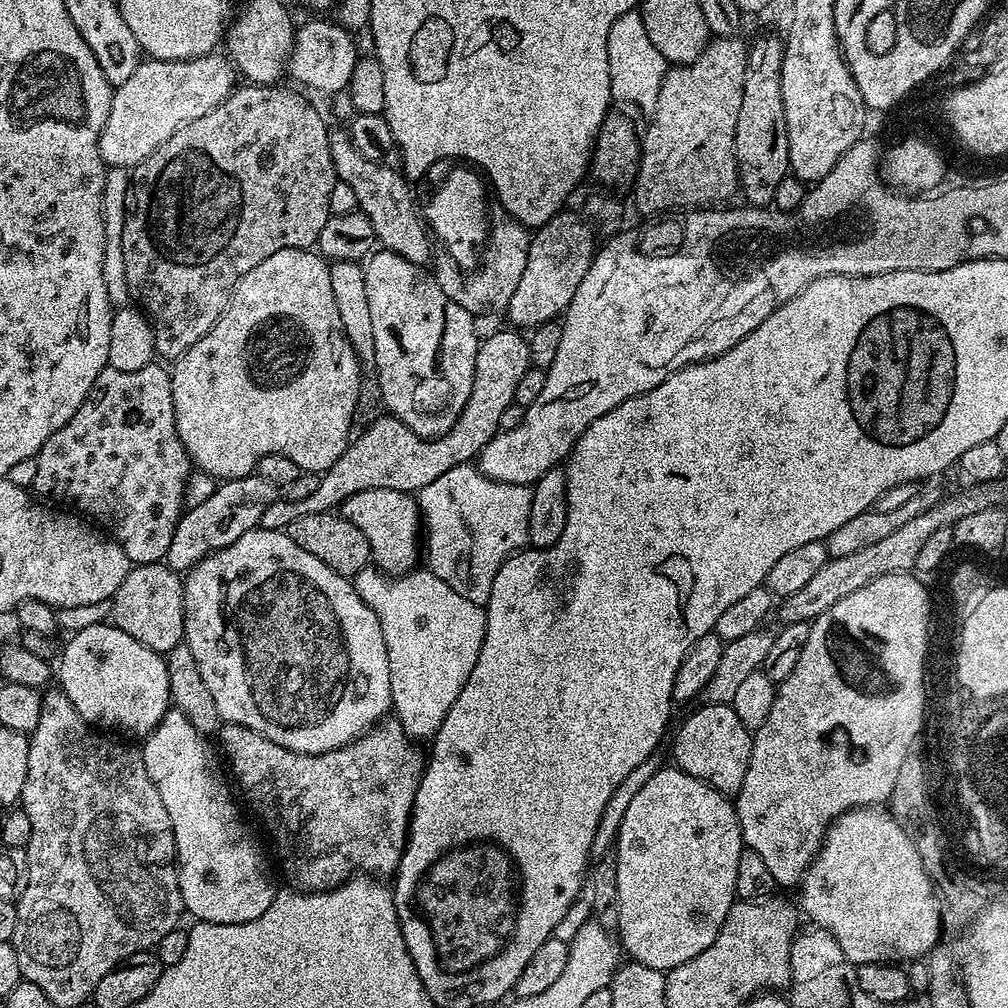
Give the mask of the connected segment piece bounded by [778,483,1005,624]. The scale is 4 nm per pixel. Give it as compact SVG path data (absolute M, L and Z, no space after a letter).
M999 483L978 484L968 486L965 492L956 492L953 496L945 495L934 506L930 506L930 510L918 514L918 518L910 518L910 522L892 531L879 542L874 542L864 547L863 550L857 550L854 554L846 554L846 558L830 558L826 566L822 566L822 570L818 570L818 574L814 574L814 578L810 578L810 582L802 586L802 590L785 596L779 601L778 614L780 610L781 621L784 624L793 624L803 620L811 622L826 610L830 610L834 602L842 602L842 598L854 594L854 590L874 582L874 578L915 569L918 562L918 550L922 550L922 542L926 542L926 538L930 538L934 530L951 528L953 524L966 518L966 514L974 514L978 510L1003 505L1005 502L1003 494L1000 493L1000 487Z

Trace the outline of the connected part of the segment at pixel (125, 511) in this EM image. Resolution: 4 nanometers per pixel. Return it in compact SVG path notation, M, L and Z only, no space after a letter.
M153 362L142 366L142 370L129 372L105 366L94 378L94 386L82 406L74 410L74 418L54 430L34 457L38 470L31 491L41 501L63 506L95 522L116 541L133 565L154 564L167 557L172 535L185 511L184 487L194 468L176 433L172 377L167 367L159 368L158 364Z

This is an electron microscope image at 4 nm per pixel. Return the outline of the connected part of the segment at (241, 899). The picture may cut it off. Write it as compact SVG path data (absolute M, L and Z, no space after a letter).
M172 708L160 719L155 730L145 737L141 752L146 772L166 805L174 830L179 892L182 894L185 911L200 922L238 925L260 918L270 908L278 890L272 882L262 848L240 814L207 740L203 733L187 722L184 714Z

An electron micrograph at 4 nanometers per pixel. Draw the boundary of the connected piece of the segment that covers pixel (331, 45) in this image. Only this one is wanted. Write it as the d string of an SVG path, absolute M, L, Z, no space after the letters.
M308 20L297 27L292 41L292 54L288 57L287 71L300 84L316 92L340 92L347 89L350 74L358 59L353 33L347 32L340 24L328 20Z

